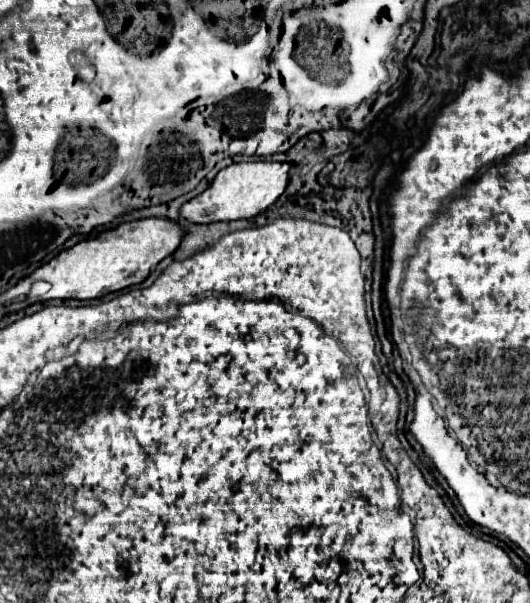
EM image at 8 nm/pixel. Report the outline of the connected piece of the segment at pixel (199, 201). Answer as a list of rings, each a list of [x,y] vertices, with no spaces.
[[[240,162],[230,164],[216,174],[212,184],[198,194],[196,198],[188,200],[180,208],[180,216],[194,224],[212,224],[212,222],[230,222],[242,218],[254,218],[272,206],[278,196],[286,190],[288,184],[288,170],[290,164],[286,162]]]

